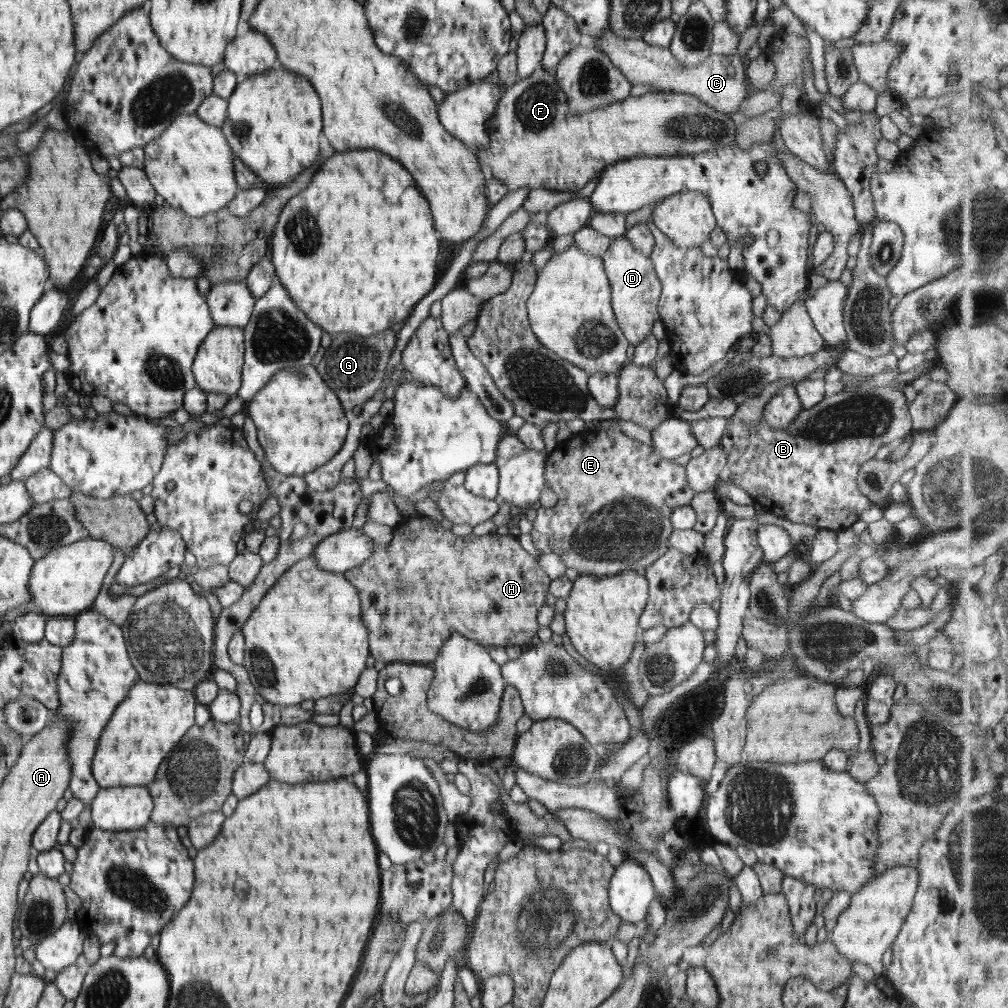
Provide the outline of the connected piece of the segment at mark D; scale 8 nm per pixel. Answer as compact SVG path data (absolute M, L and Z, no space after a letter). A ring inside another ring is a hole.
M626 236L612 239L606 254L601 258L609 280L611 305L615 319L626 340L630 344L637 345L648 336L648 333L652 333L652 325L659 318L657 310L661 295L660 279L655 273L649 256L635 250Z

